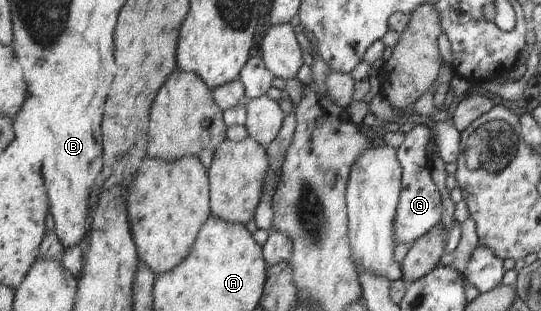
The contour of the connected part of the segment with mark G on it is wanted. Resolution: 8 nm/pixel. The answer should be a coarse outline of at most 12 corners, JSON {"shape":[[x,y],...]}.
{"shape":[[418,124],[396,150],[402,189],[396,245],[440,224],[444,208],[426,153],[432,129]]}

